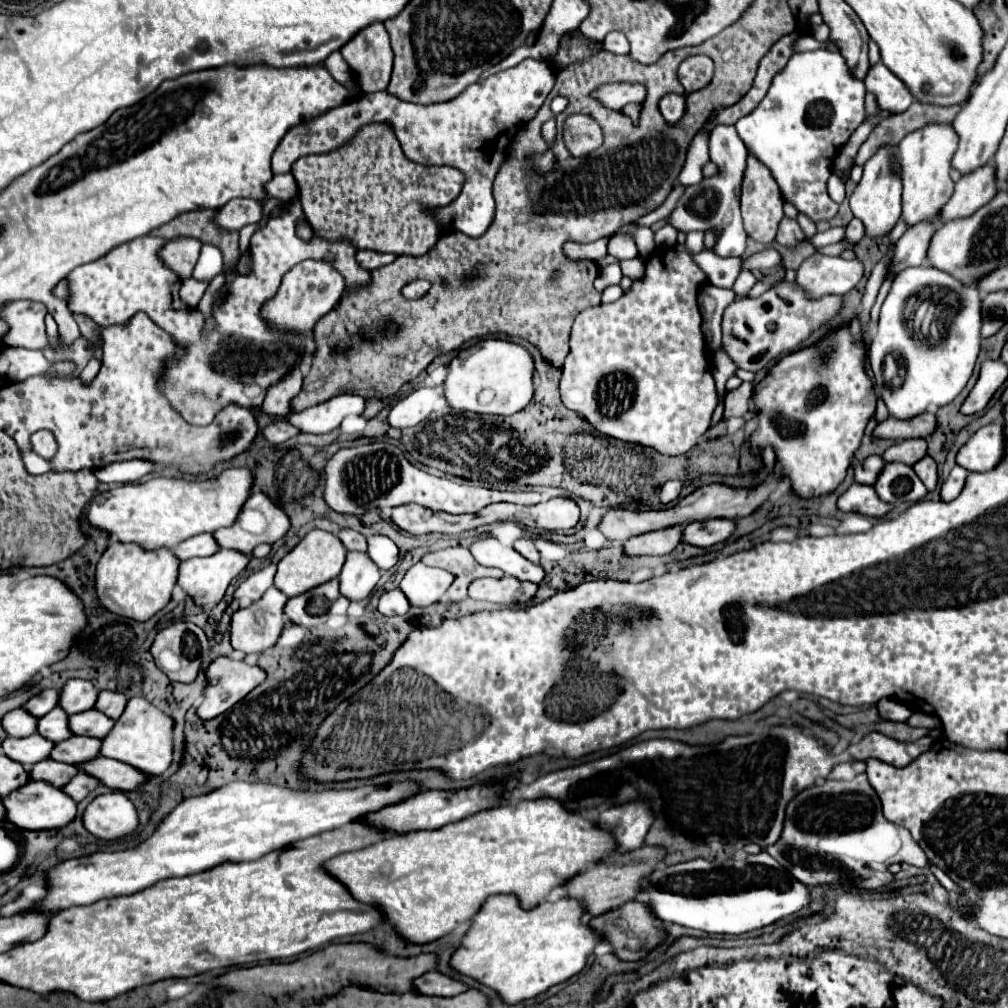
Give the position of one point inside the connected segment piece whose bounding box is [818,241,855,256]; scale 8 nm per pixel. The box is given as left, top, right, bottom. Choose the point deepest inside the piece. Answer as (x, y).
(837, 249)

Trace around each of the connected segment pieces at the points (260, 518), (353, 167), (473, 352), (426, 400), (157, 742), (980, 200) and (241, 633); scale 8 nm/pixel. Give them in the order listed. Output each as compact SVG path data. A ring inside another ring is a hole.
M255 490L255 492L247 498L245 506L241 508L237 520L235 520L231 526L227 526L227 528L215 532L215 540L219 542L221 548L233 548L233 550L241 550L241 552L245 552L245 554L251 554L251 550L253 550L257 544L261 544L261 542L273 544L273 542L281 540L281 538L287 534L289 528L291 528L291 518L289 518L289 514L287 514L269 494L265 494L263 490Z
M375 122L375 124L363 126L357 132L357 138L351 140L341 150L299 158L291 174L299 188L299 200L301 200L305 218L319 238L329 242L343 242L345 238L349 244L353 244L359 250L371 248L379 252L391 252L397 256L401 254L421 256L437 242L439 226L427 214L427 210L453 202L465 184L463 172L453 166L439 168L439 170L425 170L423 166L409 162L389 122Z
M485 338L475 346L461 350L451 362L451 374L445 380L445 398L461 412L511 416L531 402L535 394L533 374L535 360L525 346L511 340Z
M435 388L415 390L413 394L409 394L407 398L399 400L393 406L393 410L389 414L389 424L393 428L417 426L419 422L423 422L435 410L435 404L439 400L443 400L443 392L439 392Z
M139 696L129 698L127 710L117 720L115 730L111 730L111 734L103 740L103 756L127 762L147 774L163 774L173 762L173 728L173 718L161 712L155 704Z
M989 162L987 166L979 166L969 174L963 174L955 184L955 192L951 200L943 206L943 222L971 216L983 204L987 204L997 194L997 170Z
M269 588L265 596L231 618L231 646L243 654L265 652L275 646L283 628L283 606L287 598Z

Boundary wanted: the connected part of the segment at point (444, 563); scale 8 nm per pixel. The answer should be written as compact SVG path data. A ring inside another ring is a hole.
M445 548L429 552L421 560L429 566L437 566L455 574L455 582L449 588L449 600L453 602L461 602L467 598L467 586L471 584L471 580L483 576L493 576L493 578L503 576L503 570L499 568L485 568L477 564L477 560L471 556L467 548Z

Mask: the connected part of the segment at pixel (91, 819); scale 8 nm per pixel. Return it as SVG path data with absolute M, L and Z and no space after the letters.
M111 792L97 796L83 814L85 828L101 840L117 840L129 836L139 826L135 804L125 792Z

